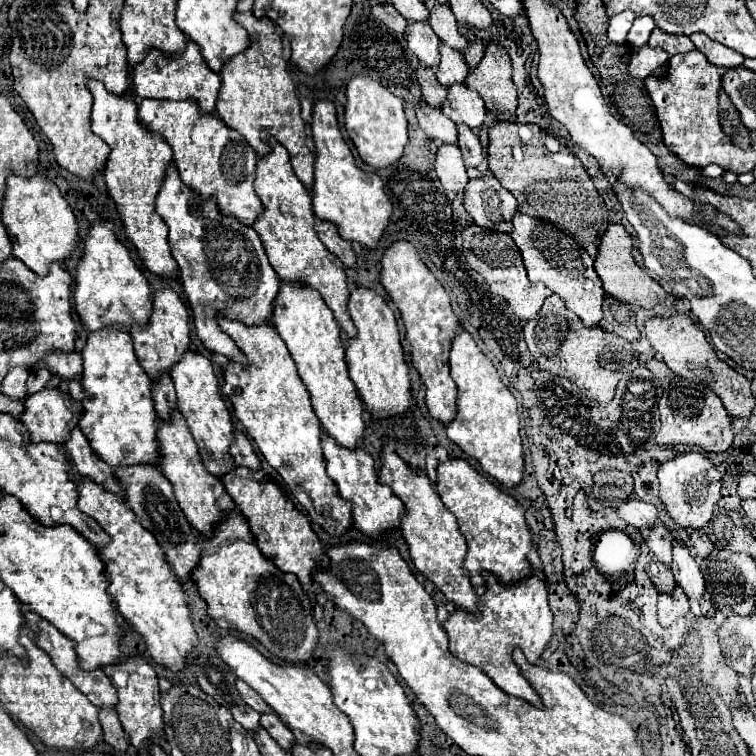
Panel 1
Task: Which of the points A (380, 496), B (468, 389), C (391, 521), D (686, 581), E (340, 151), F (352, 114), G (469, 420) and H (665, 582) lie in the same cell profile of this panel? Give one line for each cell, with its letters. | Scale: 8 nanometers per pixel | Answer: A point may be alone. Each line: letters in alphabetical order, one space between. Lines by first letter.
A C
B G
D
E
F
H

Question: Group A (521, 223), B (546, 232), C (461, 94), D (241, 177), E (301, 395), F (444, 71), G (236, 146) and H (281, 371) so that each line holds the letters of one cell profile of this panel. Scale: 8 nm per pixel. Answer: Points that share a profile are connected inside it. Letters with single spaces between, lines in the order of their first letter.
A B
C
D G
E H
F

